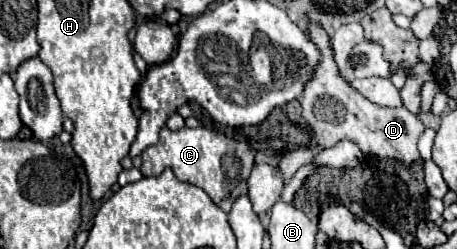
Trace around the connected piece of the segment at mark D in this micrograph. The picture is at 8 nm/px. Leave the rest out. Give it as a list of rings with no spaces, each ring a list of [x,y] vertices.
[[[311,27],[309,29],[309,37],[311,41],[315,41],[315,45],[321,51],[321,63],[313,75],[313,79],[305,85],[305,93],[299,99],[301,107],[303,107],[303,117],[305,122],[317,137],[317,144],[309,151],[301,151],[301,153],[285,153],[279,161],[279,169],[283,175],[283,181],[289,183],[291,177],[295,175],[295,171],[303,165],[307,165],[321,149],[331,148],[337,141],[341,139],[353,139],[355,143],[359,143],[361,151],[365,155],[375,155],[375,157],[387,157],[387,159],[399,159],[405,165],[411,165],[413,161],[419,159],[419,151],[417,151],[417,139],[421,135],[421,131],[425,129],[423,123],[419,121],[417,115],[409,113],[405,107],[397,107],[397,109],[387,109],[387,107],[377,107],[373,103],[369,103],[363,95],[359,95],[341,75],[339,69],[333,61],[333,53],[331,53],[331,43],[327,33],[321,27]]]

